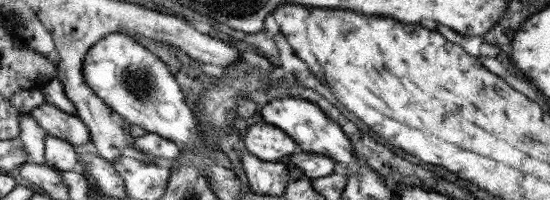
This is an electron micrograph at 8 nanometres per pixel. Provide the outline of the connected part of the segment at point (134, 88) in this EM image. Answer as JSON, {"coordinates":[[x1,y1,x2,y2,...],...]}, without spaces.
{"coordinates":[[123,32,109,33,97,41,83,58,82,70,85,83,107,106,127,123,174,141,179,148,197,147,201,139,201,126,189,109,181,87,155,54]]}

